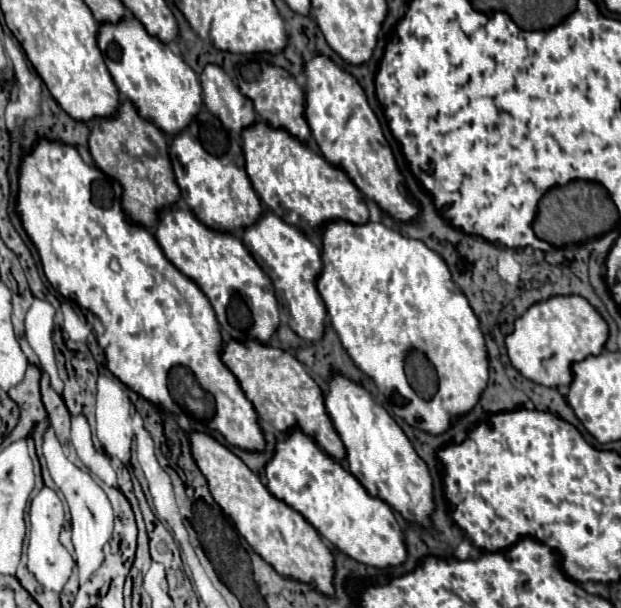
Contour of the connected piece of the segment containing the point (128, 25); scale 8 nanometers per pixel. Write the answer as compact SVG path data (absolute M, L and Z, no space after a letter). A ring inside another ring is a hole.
M125 17L115 25L99 25L97 41L117 89L135 105L141 117L151 121L167 135L179 135L183 129L187 129L201 109L203 95L199 77L179 55L175 55L157 37L149 35L133 17Z

